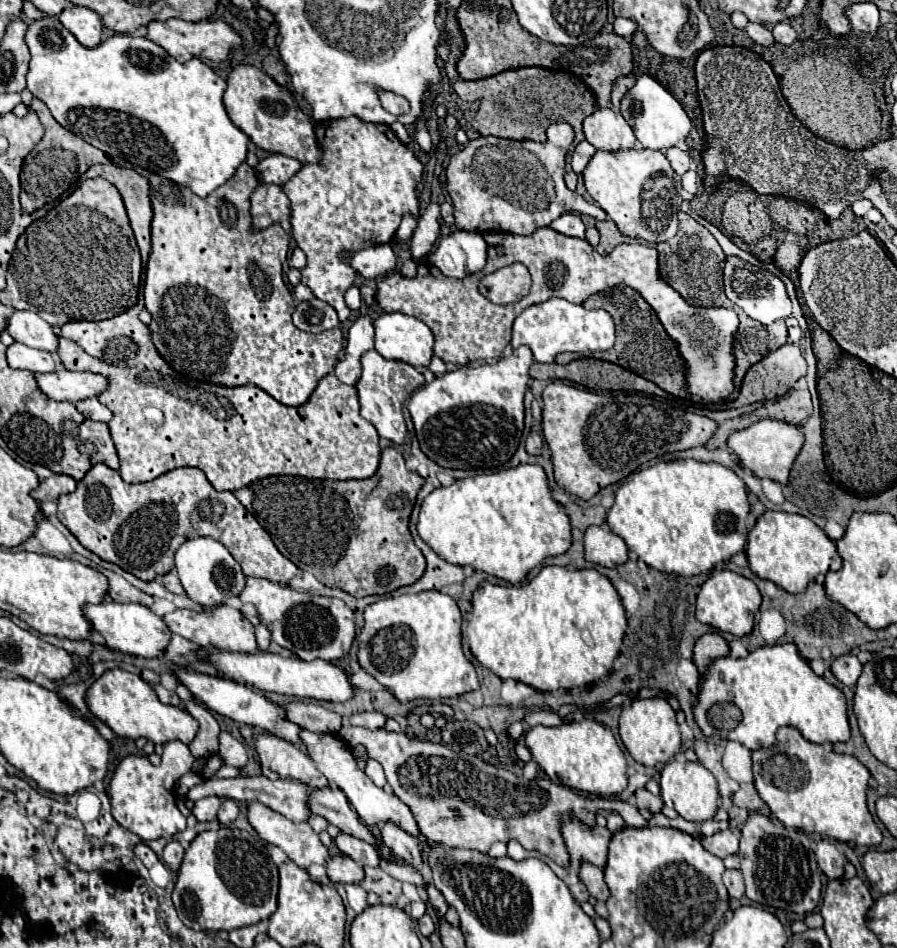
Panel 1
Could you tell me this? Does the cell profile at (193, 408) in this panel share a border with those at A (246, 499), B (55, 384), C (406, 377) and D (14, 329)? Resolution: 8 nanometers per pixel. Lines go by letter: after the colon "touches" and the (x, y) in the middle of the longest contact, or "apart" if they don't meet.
A: touches (242, 487)
B: touches (92, 372)
C: touches (362, 416)
D: touches (57, 342)

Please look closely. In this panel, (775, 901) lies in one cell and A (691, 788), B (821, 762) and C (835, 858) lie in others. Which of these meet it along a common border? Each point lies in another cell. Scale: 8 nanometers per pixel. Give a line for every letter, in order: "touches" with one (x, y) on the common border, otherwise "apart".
A: apart
B: touches (790, 827)
C: touches (816, 861)

